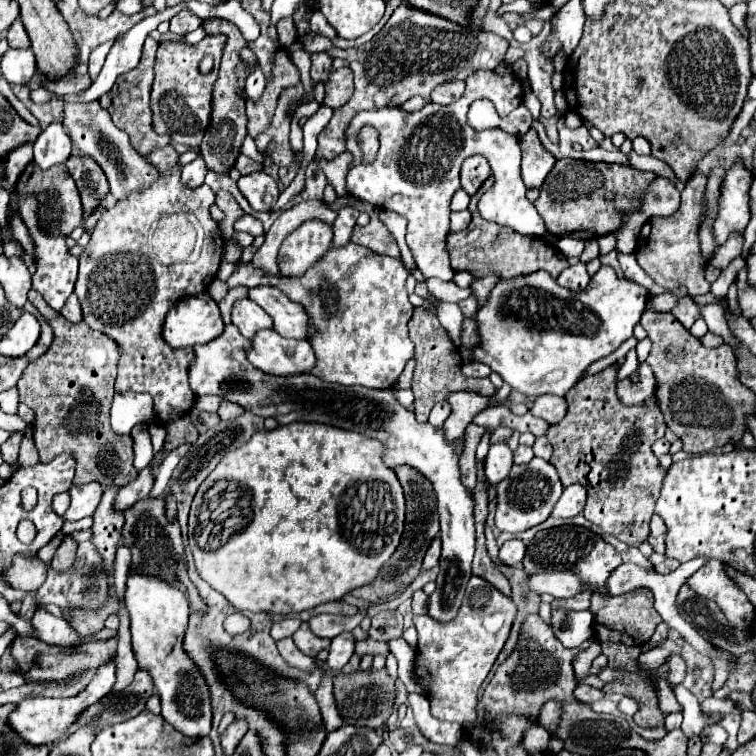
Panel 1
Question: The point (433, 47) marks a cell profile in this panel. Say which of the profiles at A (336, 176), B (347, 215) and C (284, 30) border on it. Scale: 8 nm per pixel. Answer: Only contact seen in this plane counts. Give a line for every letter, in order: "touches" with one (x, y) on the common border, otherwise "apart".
A: touches (331, 159)
B: apart
C: touches (294, 28)

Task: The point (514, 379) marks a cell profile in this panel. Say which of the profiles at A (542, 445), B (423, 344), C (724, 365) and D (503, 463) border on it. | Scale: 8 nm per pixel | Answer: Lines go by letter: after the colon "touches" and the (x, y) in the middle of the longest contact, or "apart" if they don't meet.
A: apart
B: touches (460, 354)
C: touches (640, 315)
D: apart

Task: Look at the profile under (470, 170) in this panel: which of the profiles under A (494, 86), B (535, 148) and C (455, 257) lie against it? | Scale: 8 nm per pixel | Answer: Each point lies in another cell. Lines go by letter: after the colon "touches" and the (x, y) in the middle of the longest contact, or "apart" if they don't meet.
A: touches (467, 158)
B: apart
C: touches (480, 187)

